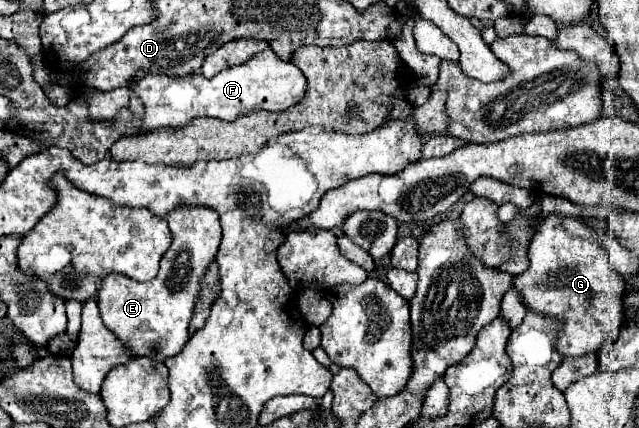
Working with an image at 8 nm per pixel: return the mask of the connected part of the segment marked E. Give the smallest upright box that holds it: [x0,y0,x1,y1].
[99,208,221,360]

